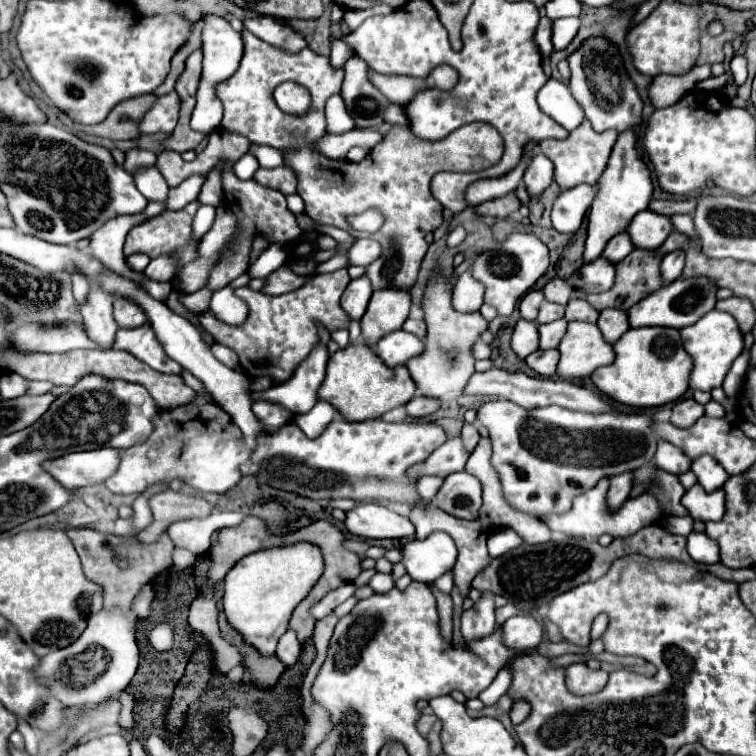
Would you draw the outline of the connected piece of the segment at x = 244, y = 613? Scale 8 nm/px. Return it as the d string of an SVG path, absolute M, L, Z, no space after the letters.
M295 543L251 553L231 567L223 579L223 611L227 623L261 655L273 655L289 617L323 573L323 555L317 545Z

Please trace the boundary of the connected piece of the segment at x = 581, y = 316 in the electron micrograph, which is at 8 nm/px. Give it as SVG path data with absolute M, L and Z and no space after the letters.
M571 299L567 303L567 311L565 311L565 319L567 321L587 321L587 323L595 323L599 317L599 313L583 299Z

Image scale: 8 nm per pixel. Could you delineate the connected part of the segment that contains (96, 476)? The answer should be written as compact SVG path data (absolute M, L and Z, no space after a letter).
M103 447L103 449L95 449L95 451L69 453L69 455L63 455L59 459L49 459L47 463L43 463L43 469L47 473L55 475L55 479L59 479L59 483L63 483L63 487L75 489L75 487L83 487L83 485L103 483L107 477L111 477L115 473L117 465L119 465L119 451Z

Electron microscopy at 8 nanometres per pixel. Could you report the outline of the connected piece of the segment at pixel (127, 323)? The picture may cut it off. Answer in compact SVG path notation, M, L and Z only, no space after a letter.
M115 299L113 315L115 315L115 323L121 329L135 329L147 321L145 313L135 303L131 303L127 299Z

